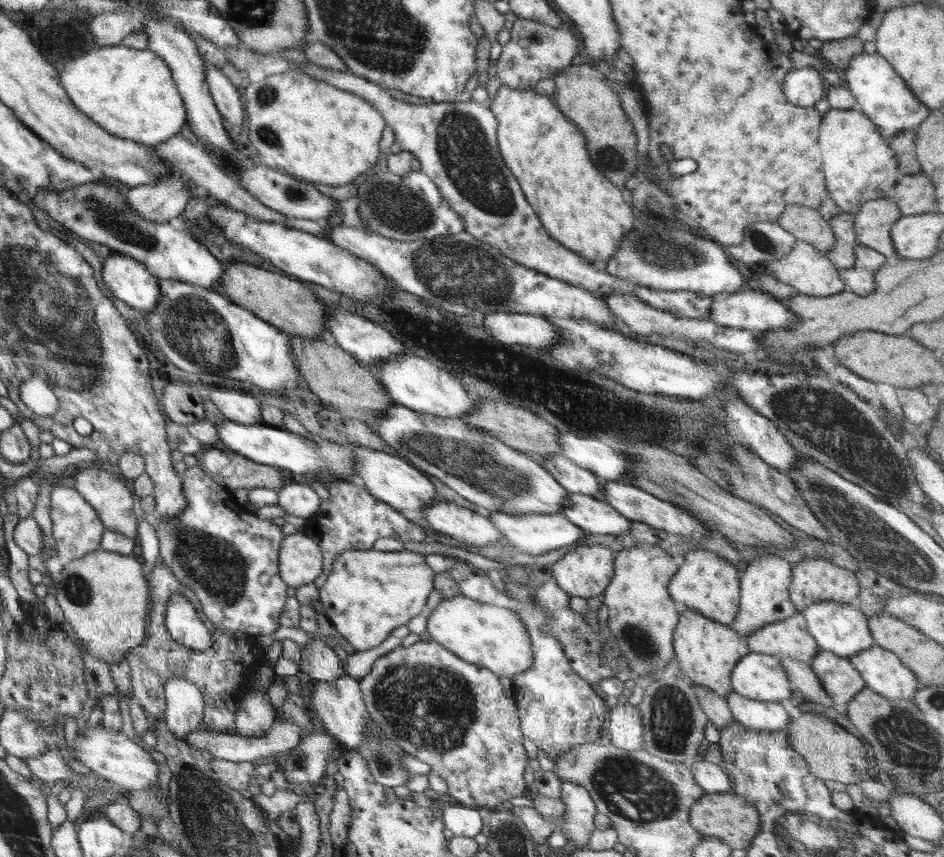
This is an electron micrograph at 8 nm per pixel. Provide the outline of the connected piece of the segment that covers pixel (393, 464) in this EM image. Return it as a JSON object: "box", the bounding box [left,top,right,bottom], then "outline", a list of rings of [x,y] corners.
{"box":[352,446,437,510],"outline":[[[352,446],[357,466],[358,482],[388,506],[400,510],[420,510],[432,504],[437,498],[434,484],[425,473],[400,457],[390,456],[379,450],[367,449],[365,446]]]}

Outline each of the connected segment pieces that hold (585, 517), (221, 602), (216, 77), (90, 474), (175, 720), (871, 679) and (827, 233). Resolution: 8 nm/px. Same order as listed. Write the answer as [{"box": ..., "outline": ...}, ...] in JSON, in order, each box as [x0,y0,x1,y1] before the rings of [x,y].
[{"box":[561,493,630,534],"outline":[[[568,493],[561,512],[570,522],[594,534],[624,534],[630,521],[606,501],[580,493]]]},{"box":[155,467,289,636],"outline":[[[188,467],[182,477],[183,495],[187,500],[186,508],[178,516],[158,520],[155,525],[162,563],[176,576],[176,580],[190,588],[200,602],[201,612],[204,612],[204,616],[214,623],[218,630],[232,631],[236,634],[242,631],[252,636],[276,632],[280,627],[280,614],[289,598],[288,585],[278,575],[279,548],[285,537],[282,528],[274,526],[273,520],[256,518],[253,512],[249,512],[250,516],[242,516],[242,506],[232,500],[231,491],[210,478],[202,468]]]},{"box":[205,61,245,127],"outline":[[[205,61],[206,83],[214,100],[215,106],[223,121],[232,124],[233,127],[244,126],[245,106],[240,92],[233,86],[232,82],[222,74],[218,67],[212,65],[210,61]]]},{"box":[74,465,136,538],"outline":[[[104,465],[100,467],[93,466],[88,468],[80,468],[74,478],[74,489],[76,489],[90,506],[97,510],[101,521],[114,532],[121,532],[130,538],[136,537],[136,516],[132,512],[132,494],[130,490],[124,486],[124,480],[116,480],[112,476],[112,468],[104,472]]]},{"box":[164,678,204,739],"outline":[[[183,678],[170,679],[165,684],[166,709],[164,723],[176,739],[202,728],[204,700],[198,685]]]},{"box":[849,645,919,700],"outline":[[[874,645],[850,656],[849,661],[876,694],[890,700],[913,700],[919,689],[916,675],[890,650]]]},{"box":[777,204,835,252],"outline":[[[789,204],[780,214],[777,224],[791,232],[798,241],[804,241],[824,252],[835,243],[835,233],[817,210],[799,204]]]}]

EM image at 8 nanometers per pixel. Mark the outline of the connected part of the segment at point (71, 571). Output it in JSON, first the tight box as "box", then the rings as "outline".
{"box":[56,548,149,665],"outline":[[[99,548],[78,560],[64,564],[64,570],[56,575],[58,605],[64,613],[66,624],[74,630],[74,636],[84,644],[90,656],[111,665],[128,656],[130,649],[136,649],[147,638],[149,619],[149,582],[144,564],[133,555],[120,555]]]}

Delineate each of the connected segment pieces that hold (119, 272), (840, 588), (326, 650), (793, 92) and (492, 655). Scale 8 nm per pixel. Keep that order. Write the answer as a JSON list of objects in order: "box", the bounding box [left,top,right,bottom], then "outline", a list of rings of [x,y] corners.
[{"box":[102,252,160,315],"outline":[[[115,252],[104,262],[102,278],[116,298],[145,315],[152,312],[160,300],[160,279],[138,259]]]},{"box":[790,559,859,613],"outline":[[[802,559],[793,566],[790,592],[790,602],[794,604],[798,613],[802,613],[806,607],[814,601],[836,601],[838,603],[850,603],[859,595],[859,582],[855,572],[840,568],[830,562],[829,559]]]},{"box":[297,637,345,682],"outline":[[[318,637],[302,646],[297,665],[299,672],[317,681],[334,682],[345,674],[344,665],[334,649]]]},{"box":[784,67,828,107],"outline":[[[812,67],[792,69],[784,78],[784,97],[796,107],[812,107],[824,99],[828,87],[820,72]]]},{"box":[426,597,533,678],"outline":[[[460,597],[446,599],[428,616],[426,632],[431,641],[438,642],[466,662],[483,666],[499,677],[512,678],[533,663],[533,646],[530,636],[512,609]]]}]

